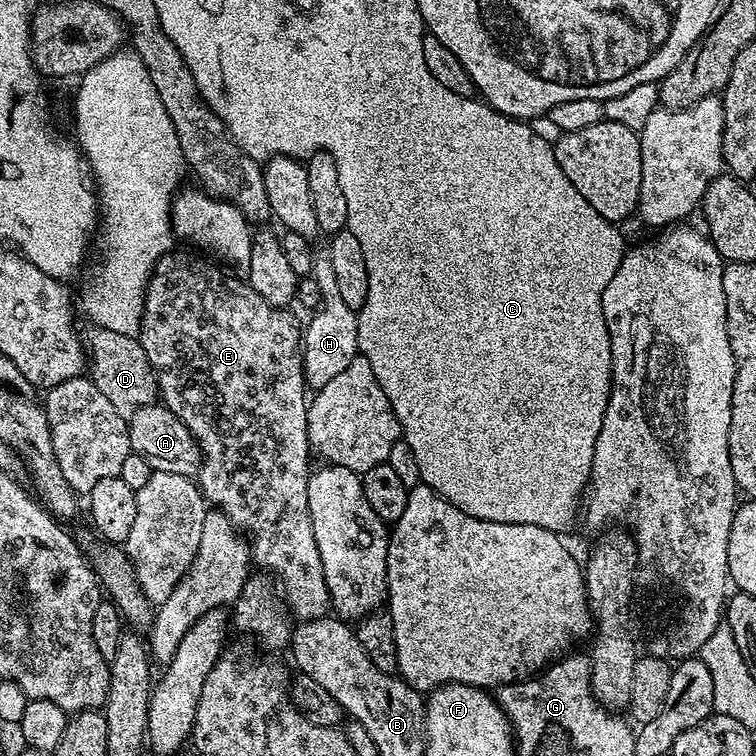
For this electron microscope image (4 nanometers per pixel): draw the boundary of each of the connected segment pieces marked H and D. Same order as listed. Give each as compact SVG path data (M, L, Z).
M320 254L312 261L311 276L317 280L318 287L323 293L319 307L311 313L312 321L307 321L302 332L302 351L304 353L304 383L309 389L315 390L326 386L326 382L342 374L350 362L360 351L358 346L357 309L346 306L338 294L338 285L334 278L334 269L330 266L330 258Z
M88 326L88 329L83 329L82 339L87 355L90 357L90 372L92 368L90 379L92 384L98 386L98 390L102 390L103 396L107 397L107 400L122 416L130 418L144 404L157 403L156 375L152 372L150 362L146 358L146 352L142 350L140 341L136 336L127 336L126 334L118 334L115 330Z

